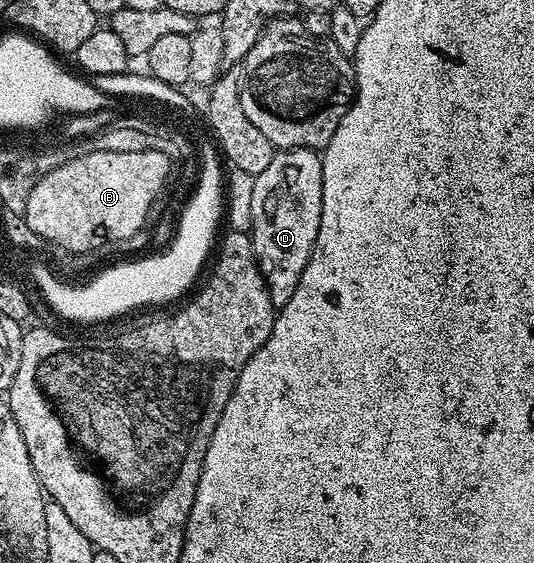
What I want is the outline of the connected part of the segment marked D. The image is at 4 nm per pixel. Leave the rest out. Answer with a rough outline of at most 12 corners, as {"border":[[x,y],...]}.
{"border":[[315,149],[255,174],[252,250],[272,304],[290,303],[318,239]]}

